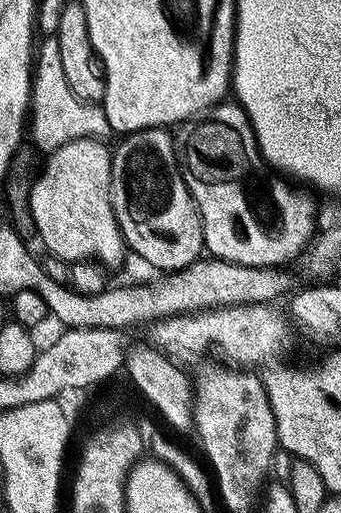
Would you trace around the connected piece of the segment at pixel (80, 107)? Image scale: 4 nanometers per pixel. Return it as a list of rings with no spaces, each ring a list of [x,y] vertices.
[[[55,37],[41,38],[34,55],[30,92],[30,135],[31,131],[31,142],[41,153],[54,152],[70,141],[100,139],[110,131],[103,106],[82,101],[82,97],[77,97],[74,89],[70,89],[70,84],[66,82],[66,72],[62,70],[62,56]]]

